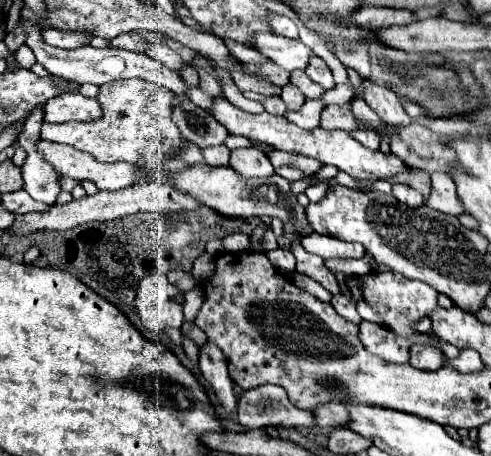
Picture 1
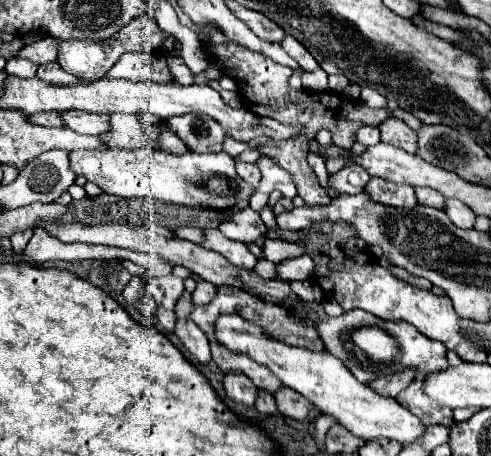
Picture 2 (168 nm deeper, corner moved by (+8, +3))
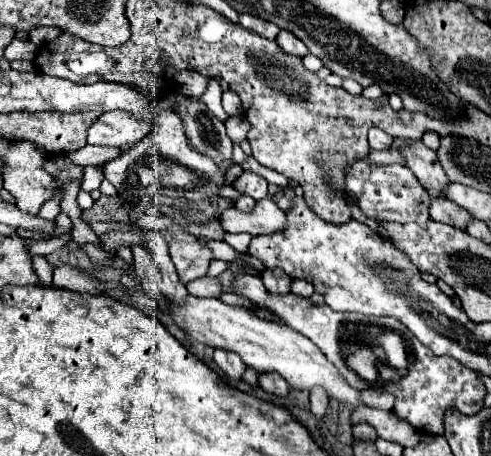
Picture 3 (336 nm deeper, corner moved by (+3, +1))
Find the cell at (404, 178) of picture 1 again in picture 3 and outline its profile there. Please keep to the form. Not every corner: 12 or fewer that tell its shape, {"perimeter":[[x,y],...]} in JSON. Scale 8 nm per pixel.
{"perimeter":[[431,199],[431,219],[463,231],[475,217],[449,199]]}

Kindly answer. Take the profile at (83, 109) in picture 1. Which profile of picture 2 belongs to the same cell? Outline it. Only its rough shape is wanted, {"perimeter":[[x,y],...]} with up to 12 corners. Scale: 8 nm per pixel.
{"perimeter":[[70,109],[60,117],[82,135],[108,131],[108,117]]}

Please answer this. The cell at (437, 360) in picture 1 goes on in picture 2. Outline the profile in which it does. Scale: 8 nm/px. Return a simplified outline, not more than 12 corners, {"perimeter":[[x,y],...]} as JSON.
{"perimeter":[[410,367],[396,375],[378,377],[372,389],[396,397],[412,383],[416,373]]}

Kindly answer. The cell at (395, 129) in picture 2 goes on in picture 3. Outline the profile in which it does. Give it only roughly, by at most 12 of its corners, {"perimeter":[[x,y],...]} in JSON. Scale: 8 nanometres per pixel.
{"perimeter":[[423,141],[401,149],[407,167],[429,191],[441,197],[451,181],[437,153]]}

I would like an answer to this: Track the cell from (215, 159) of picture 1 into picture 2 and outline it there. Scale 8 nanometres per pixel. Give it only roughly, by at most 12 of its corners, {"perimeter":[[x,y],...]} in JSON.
{"perimeter":[[224,139],[224,151],[232,157],[246,151],[244,143],[232,139]]}

